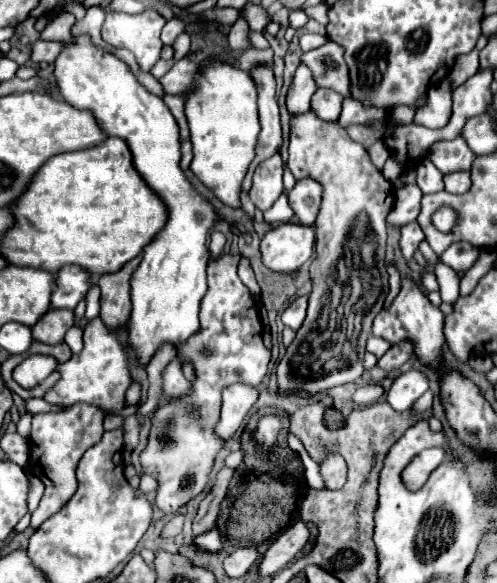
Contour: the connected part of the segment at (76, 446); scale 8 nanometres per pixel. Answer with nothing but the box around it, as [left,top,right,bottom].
[28,402,104,529]

